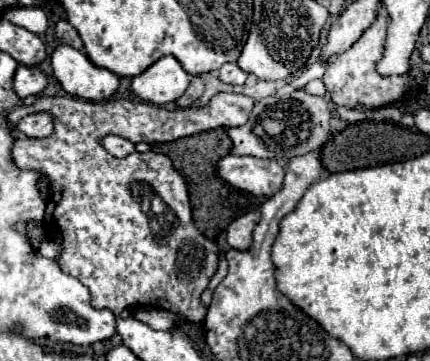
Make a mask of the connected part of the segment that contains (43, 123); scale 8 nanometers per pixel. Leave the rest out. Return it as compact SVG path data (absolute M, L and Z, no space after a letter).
M34 113L34 115L22 117L18 121L16 129L22 131L26 137L42 139L42 137L48 137L52 133L54 125L52 125L52 117L48 113Z

